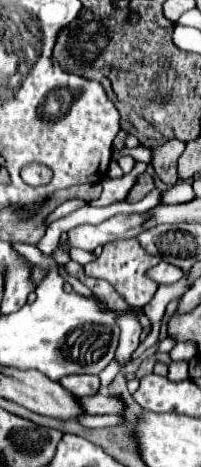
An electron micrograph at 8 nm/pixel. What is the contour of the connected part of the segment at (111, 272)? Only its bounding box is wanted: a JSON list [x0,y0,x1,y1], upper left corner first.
[84,239,160,307]

